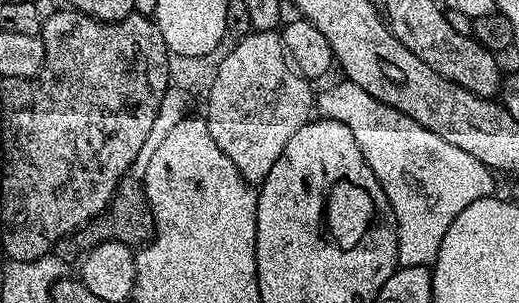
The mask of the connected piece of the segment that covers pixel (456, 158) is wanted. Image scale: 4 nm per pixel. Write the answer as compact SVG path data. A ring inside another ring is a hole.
M333 82L332 87L315 96L314 107L323 118L338 121L354 133L358 149L362 149L370 169L374 169L374 177L378 177L396 221L399 266L431 268L438 249L442 249L446 229L454 225L454 217L466 205L474 205L474 201L493 194L493 172L478 157L466 153L466 149L450 145L438 133L370 97L366 89L353 83Z

